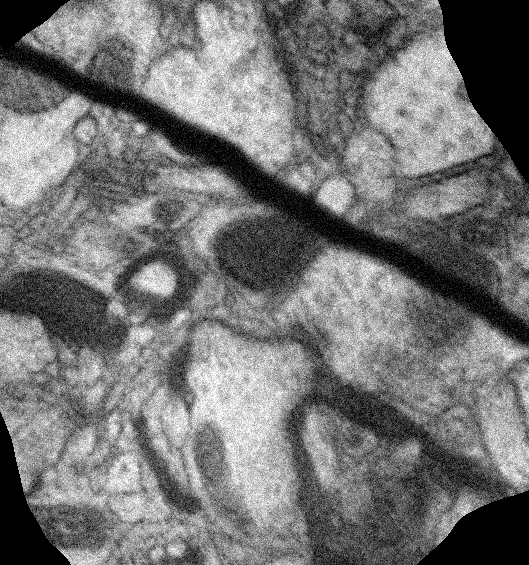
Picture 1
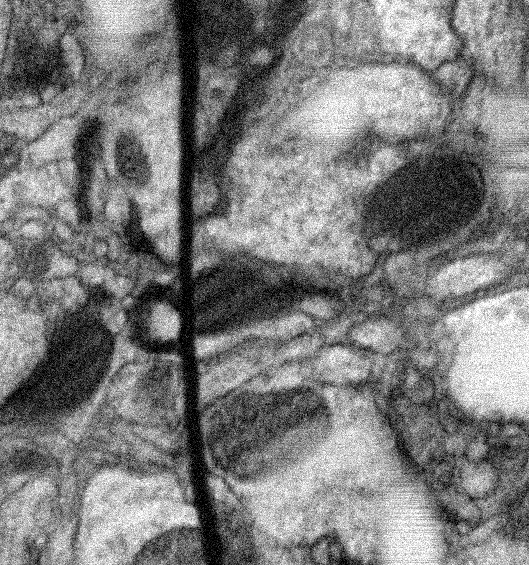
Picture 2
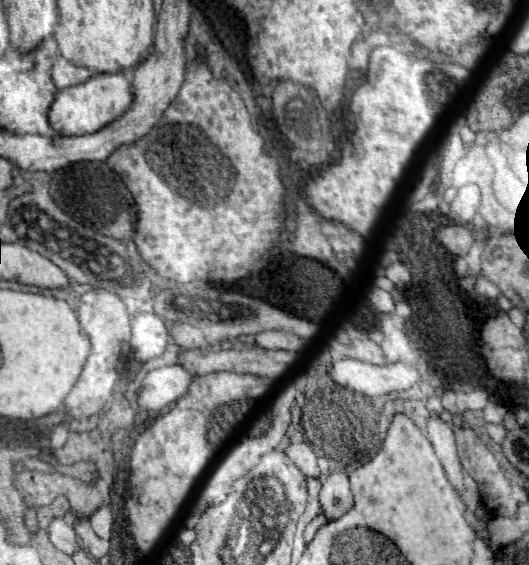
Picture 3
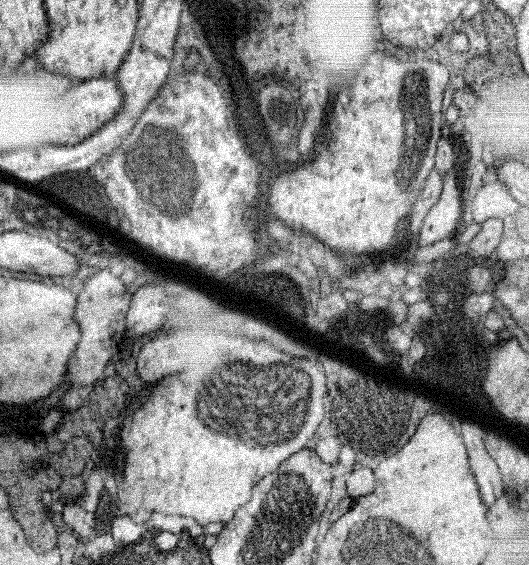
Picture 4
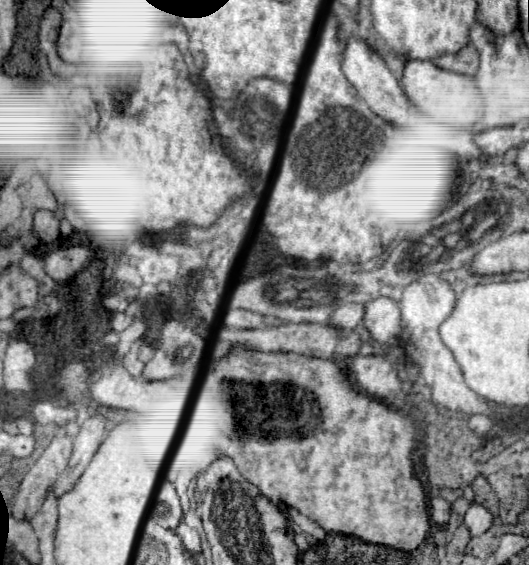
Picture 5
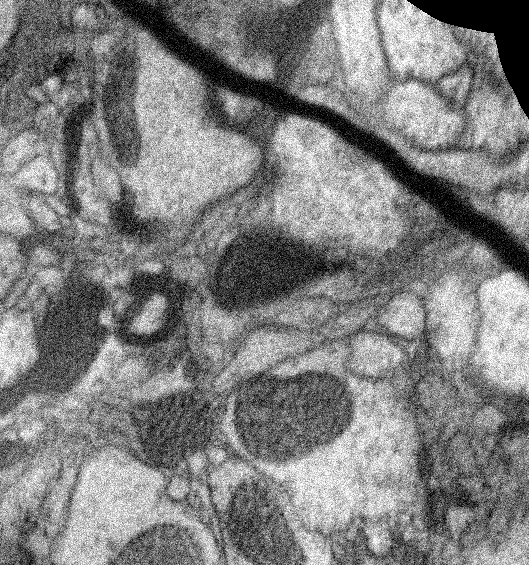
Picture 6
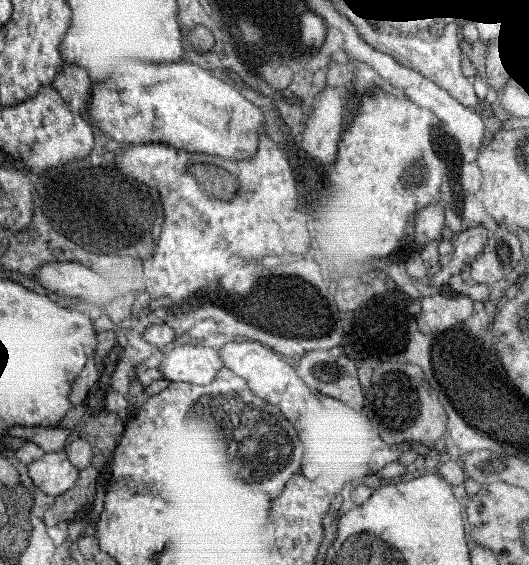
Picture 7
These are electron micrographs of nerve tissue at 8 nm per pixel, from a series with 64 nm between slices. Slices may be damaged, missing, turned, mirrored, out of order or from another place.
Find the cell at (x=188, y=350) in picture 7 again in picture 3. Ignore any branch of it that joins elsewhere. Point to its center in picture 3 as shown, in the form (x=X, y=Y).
(x=163, y=385)

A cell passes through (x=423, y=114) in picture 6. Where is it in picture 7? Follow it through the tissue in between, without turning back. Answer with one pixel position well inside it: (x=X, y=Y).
(x=175, y=103)

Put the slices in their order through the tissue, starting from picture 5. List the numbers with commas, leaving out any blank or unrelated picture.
5, 3, 4, 6, 1, 2, 7

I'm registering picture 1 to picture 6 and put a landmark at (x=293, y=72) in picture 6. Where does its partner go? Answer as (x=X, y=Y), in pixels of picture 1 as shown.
(x=433, y=434)

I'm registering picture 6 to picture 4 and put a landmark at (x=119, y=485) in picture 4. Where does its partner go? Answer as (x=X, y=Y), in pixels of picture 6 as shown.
(x=423, y=485)

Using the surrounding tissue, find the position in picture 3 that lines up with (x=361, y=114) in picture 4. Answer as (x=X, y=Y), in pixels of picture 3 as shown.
(x=385, y=113)

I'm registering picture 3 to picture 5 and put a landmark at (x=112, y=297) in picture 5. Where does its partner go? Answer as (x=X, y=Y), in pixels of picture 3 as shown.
(x=401, y=271)

